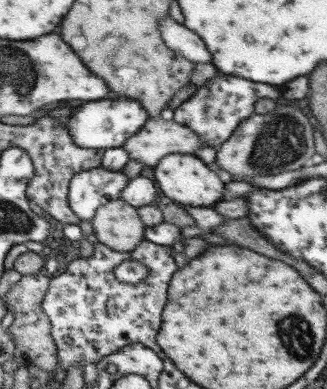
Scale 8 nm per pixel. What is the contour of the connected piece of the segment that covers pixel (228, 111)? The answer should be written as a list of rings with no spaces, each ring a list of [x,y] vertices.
[[[218,73],[216,77],[209,78],[207,84],[198,87],[188,100],[174,110],[174,120],[190,128],[196,136],[200,136],[206,146],[218,148],[224,141],[229,140],[242,121],[254,114],[256,101],[269,99],[276,102],[278,96],[280,90],[276,90],[274,86]]]

